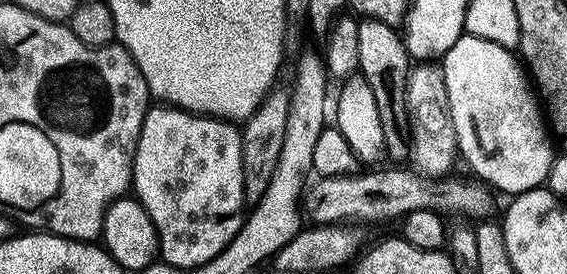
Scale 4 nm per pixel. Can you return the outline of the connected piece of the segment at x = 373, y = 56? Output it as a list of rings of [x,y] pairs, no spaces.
[[[367,18],[358,23],[358,58],[360,59],[359,75],[374,90],[374,98],[378,101],[378,114],[382,114],[382,130],[390,137],[390,146],[396,150],[407,151],[410,146],[408,135],[408,107],[406,106],[406,90],[408,89],[408,73],[410,57],[408,47],[404,45],[404,37],[393,25]]]

